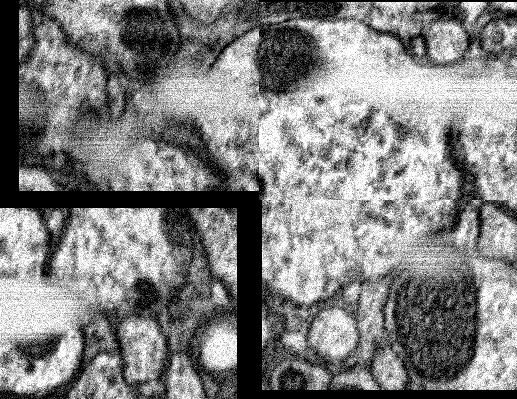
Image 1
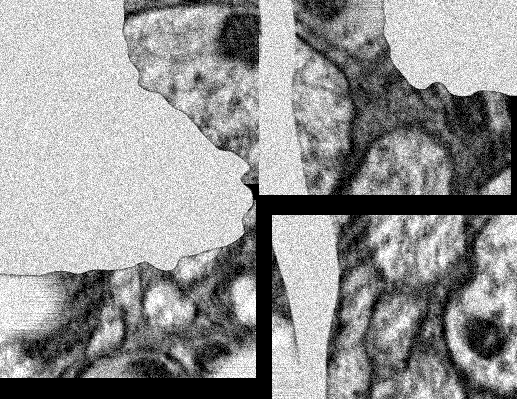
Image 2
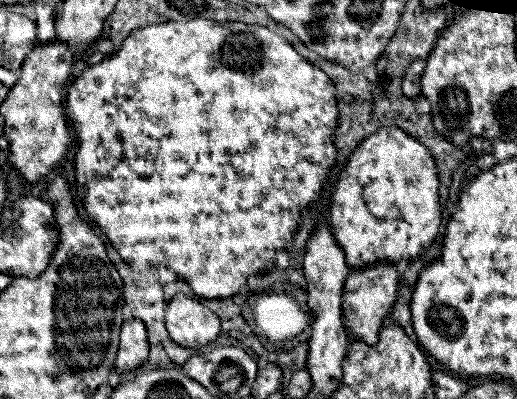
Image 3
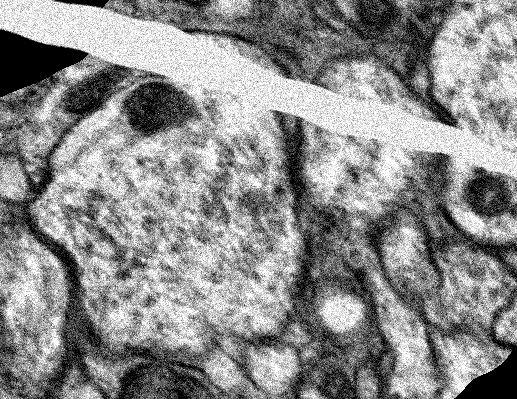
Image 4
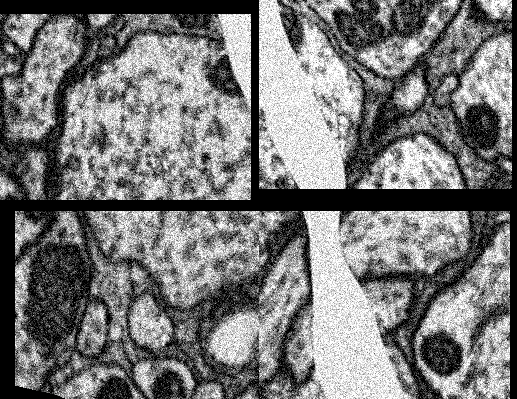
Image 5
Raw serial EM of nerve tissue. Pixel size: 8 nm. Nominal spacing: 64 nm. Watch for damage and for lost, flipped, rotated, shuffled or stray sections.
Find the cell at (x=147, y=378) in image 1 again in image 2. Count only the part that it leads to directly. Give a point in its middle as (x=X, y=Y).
(x=397, y=319)

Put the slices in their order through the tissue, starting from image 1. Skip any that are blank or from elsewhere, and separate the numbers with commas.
1, 4, 2, 3, 5

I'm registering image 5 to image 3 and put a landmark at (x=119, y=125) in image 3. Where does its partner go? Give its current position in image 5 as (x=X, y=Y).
(x=103, y=121)

